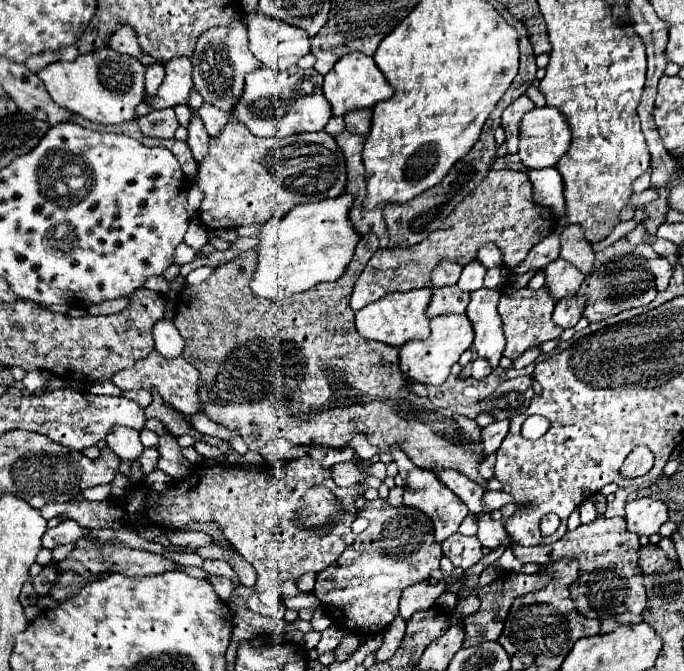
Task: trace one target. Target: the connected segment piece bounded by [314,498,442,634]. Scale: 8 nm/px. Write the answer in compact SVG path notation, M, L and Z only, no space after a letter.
M377 498L368 501L364 510L358 510L358 516L368 518L370 522L368 528L356 536L354 544L346 552L342 552L342 556L334 564L330 564L328 568L316 574L314 596L338 596L338 602L330 606L332 620L338 628L376 634L382 632L398 616L398 600L402 590L416 582L426 582L430 578L430 572L440 566L442 548L440 544L434 542L432 522L416 508L408 508L408 506L392 508L387 502Z

